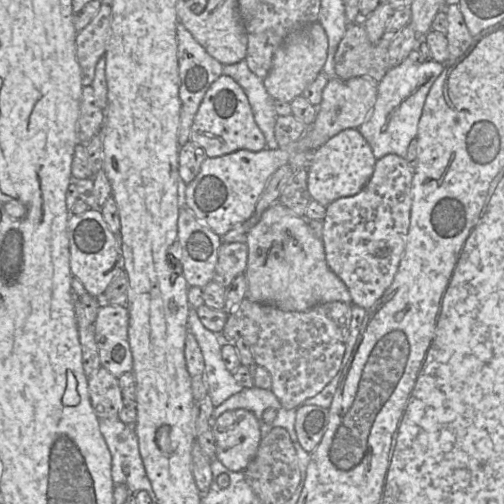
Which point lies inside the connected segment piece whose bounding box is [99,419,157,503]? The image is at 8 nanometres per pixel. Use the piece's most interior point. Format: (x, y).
(128, 469)

